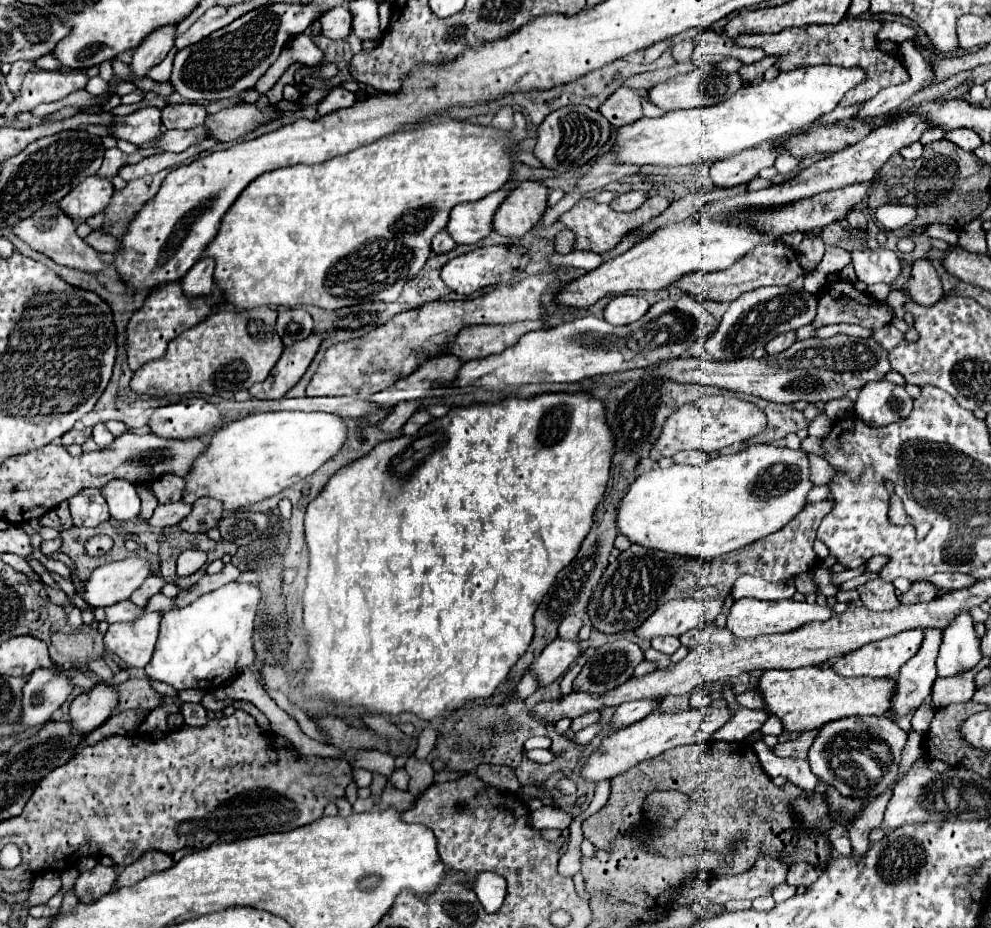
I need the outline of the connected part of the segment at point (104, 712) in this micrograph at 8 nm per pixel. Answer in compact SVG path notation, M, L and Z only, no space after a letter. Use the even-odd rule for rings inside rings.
M96 683L88 693L78 695L70 705L72 725L78 733L90 733L102 725L118 707L118 691L106 683Z

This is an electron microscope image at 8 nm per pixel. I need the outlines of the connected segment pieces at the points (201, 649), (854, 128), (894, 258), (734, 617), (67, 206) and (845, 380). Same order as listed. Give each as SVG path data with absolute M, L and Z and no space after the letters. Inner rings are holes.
M228 583L212 593L198 597L184 609L166 611L160 621L160 635L156 643L156 651L152 661L146 665L146 675L172 685L176 691L180 689L216 689L224 685L246 667L254 663L254 649L252 649L252 629L254 629L254 615L260 601L260 589L254 583Z
M878 117L870 121L844 119L838 121L838 125L818 125L810 133L786 139L784 149L796 157L810 157L822 151L834 153L848 145L854 145L856 141L862 141L872 129L876 129L884 121L888 121L888 117Z
M884 247L878 249L864 249L864 251L852 251L852 265L856 269L856 275L866 285L874 283L892 283L900 271L900 257Z
M738 599L734 601L734 605L728 611L726 617L726 629L730 629L730 633L734 633L734 637L738 639L748 639L748 637L758 637L758 635L770 635L770 633L788 633L794 631L798 627L802 627L804 623L810 621L826 621L830 619L834 613L828 605L810 605L810 603L798 603L794 599L784 599L784 601L760 601L760 599Z
M92 175L76 185L62 201L60 209L74 221L86 221L88 217L102 213L114 195L110 179Z
M834 335L828 339L812 337L796 341L776 357L742 357L742 361L710 361L700 357L680 357L656 369L658 375L674 381L716 385L730 391L756 395L774 403L796 401L832 401L844 397L850 389L860 389L870 381L880 381L890 371L888 353L874 341L852 335Z

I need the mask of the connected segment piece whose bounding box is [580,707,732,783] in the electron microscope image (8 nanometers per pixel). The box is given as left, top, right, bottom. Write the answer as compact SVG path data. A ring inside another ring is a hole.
M728 707L724 709L686 709L686 711L674 711L674 713L650 713L642 721L624 727L600 743L600 747L584 761L580 775L590 783L610 781L618 773L626 773L626 769L632 769L634 765L642 763L644 759L658 757L660 753L678 747L678 745L694 745L694 743L706 743L712 739L712 733L718 731L728 719L732 711Z

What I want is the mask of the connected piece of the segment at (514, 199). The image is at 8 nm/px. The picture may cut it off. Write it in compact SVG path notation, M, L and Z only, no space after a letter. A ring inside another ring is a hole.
M524 181L498 207L494 215L494 229L500 235L522 237L540 221L546 207L548 187L540 181Z

